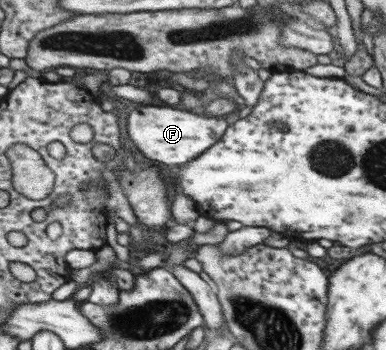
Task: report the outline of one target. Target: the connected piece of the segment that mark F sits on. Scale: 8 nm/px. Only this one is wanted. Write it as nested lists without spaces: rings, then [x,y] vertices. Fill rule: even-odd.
[[[137,105],[129,112],[125,128],[128,128],[129,143],[135,154],[167,166],[179,166],[194,161],[217,142],[225,130],[225,120],[221,117],[203,118],[176,106]]]

